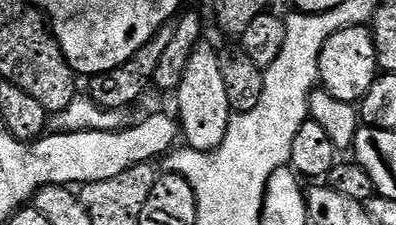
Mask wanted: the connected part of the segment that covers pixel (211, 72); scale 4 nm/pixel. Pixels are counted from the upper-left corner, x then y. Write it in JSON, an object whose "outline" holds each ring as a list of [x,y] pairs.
{"outline":[[[208,41],[201,42],[190,57],[186,69],[182,73],[182,81],[174,92],[176,107],[180,110],[178,122],[185,144],[199,151],[212,151],[222,145],[222,137],[226,137],[226,129],[234,114],[230,101],[226,101],[226,85],[222,81],[220,56],[217,48],[211,47]]]}

